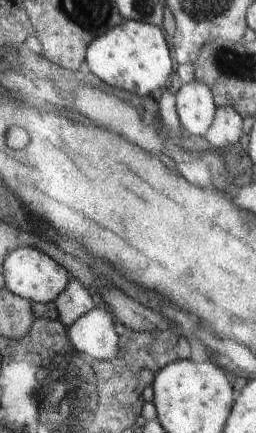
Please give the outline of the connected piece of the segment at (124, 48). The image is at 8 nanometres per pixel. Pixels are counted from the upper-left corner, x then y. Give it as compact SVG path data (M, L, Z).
M124 21L116 28L111 28L104 36L92 40L86 49L84 69L92 72L102 82L138 96L148 96L154 90L166 86L166 80L172 76L172 58L166 46L166 40L156 25L140 21Z

